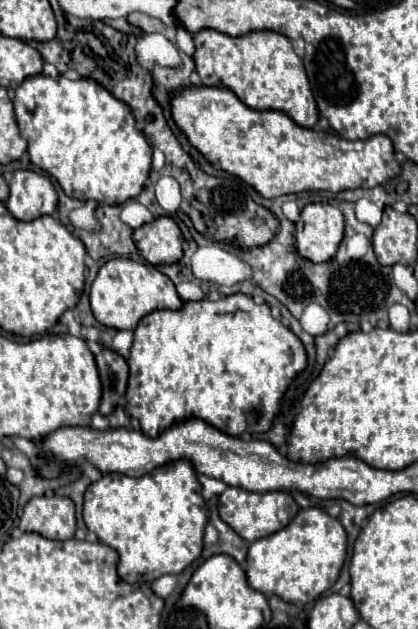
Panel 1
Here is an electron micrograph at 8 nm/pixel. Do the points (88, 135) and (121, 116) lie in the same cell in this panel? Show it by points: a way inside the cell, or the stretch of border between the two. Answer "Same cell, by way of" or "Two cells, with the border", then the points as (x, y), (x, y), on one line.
Same cell, by way of (99, 139), (113, 125)

